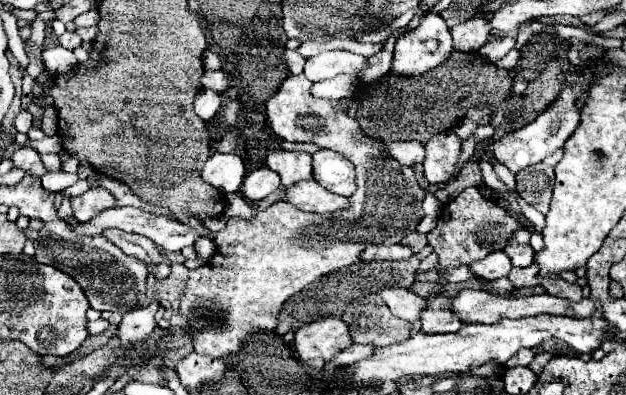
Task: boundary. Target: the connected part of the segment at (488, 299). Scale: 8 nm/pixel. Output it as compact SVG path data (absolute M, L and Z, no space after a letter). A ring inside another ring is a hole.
M464 288L454 298L450 298L450 306L454 316L462 324L494 324L500 318L522 318L522 316L534 316L534 314L558 314L558 316L574 316L574 318L588 318L594 314L596 304L590 298L582 298L580 302L572 302L568 298L558 298L552 294L540 294L540 296L524 296L524 298L504 298L490 294L486 290L474 290Z

